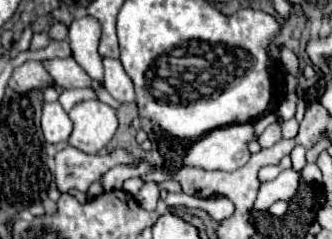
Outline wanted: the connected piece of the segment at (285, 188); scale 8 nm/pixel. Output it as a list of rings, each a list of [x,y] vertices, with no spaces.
[[[284,169],[280,171],[280,175],[274,179],[274,181],[268,181],[268,183],[262,183],[260,185],[260,193],[258,193],[258,199],[254,203],[254,211],[258,209],[268,209],[274,201],[278,199],[284,199],[284,201],[290,201],[296,193],[296,187],[300,183],[302,175],[294,169]]]

